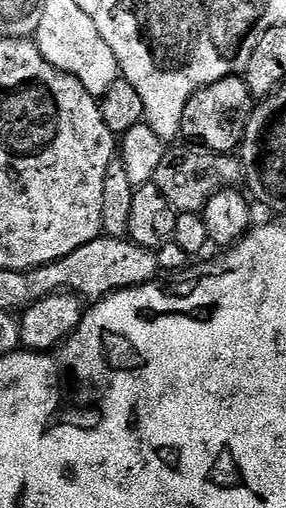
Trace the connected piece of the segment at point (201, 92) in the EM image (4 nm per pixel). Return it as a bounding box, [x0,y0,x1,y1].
[181,75,253,155]

